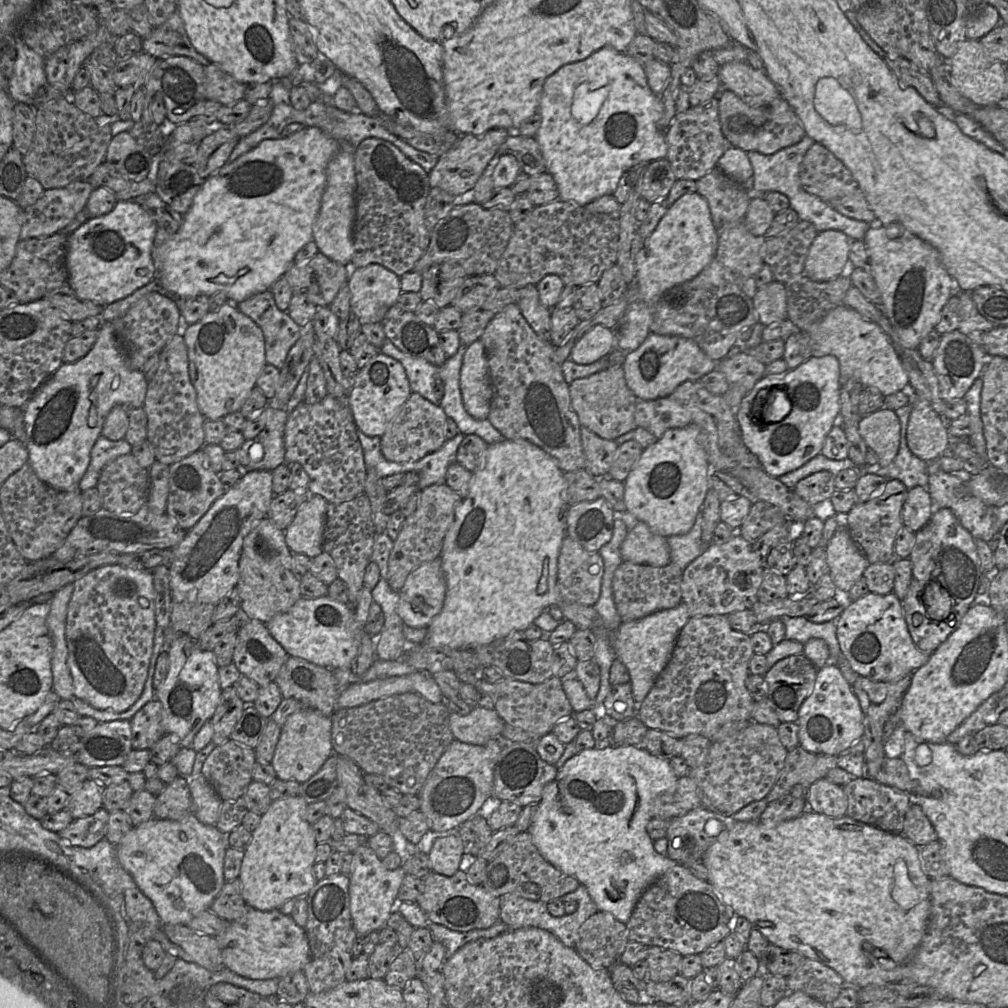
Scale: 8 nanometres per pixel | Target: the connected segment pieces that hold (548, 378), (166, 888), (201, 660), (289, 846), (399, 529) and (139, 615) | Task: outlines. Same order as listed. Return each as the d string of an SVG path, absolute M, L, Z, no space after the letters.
M516 303L507 305L494 316L480 340L486 349L493 388L488 416L491 424L505 439L528 440L543 449L554 458L564 473L586 469L586 458L581 441L581 424L571 404L569 384L565 381L562 365L553 360L556 347L537 336Z
M194 813L181 820L153 818L140 824L116 847L121 866L153 903L162 923L185 924L209 909L225 884L223 867L228 834L201 823Z
M181 635L168 650L169 666L165 680L155 691L162 706L163 726L181 747L192 748L195 735L212 718L222 693L219 667L212 651L202 650L196 639Z
M291 796L272 801L261 816L244 851L239 875L242 897L250 908L279 909L288 900L308 894L317 883L313 870L317 842L312 825L306 819L307 807L303 797Z
M433 484L421 490L418 506L410 516L405 517L400 510L389 515L385 533L394 541L394 546L389 557L386 580L393 591L399 593L412 571L440 557L444 538L455 519L455 511L461 500L447 484Z
M105 565L73 584L65 627L73 695L98 709L125 711L143 691L152 655L156 629L153 573Z

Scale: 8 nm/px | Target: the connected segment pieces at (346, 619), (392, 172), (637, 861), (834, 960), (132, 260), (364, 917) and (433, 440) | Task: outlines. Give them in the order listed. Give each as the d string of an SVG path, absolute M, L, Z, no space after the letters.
M366 587L360 591L355 609L328 596L315 599L301 597L290 609L275 615L266 626L271 636L289 656L302 658L329 669L350 668L372 603L371 590Z
M368 137L354 150L356 175L356 214L353 226L352 269L370 264L380 264L400 278L413 270L416 262L426 252L431 231L425 224L424 209L431 190L429 173L408 158L398 147L381 138Z
M598 745L592 749L586 749L574 755L560 768L554 780L546 784L543 789L542 797L537 805L533 822L528 829L532 835L534 844L540 851L541 855L552 865L558 868L568 876L574 877L584 885L596 903L599 911L611 913L617 920L626 924L644 891L661 875L667 872L677 863L667 855L661 855L654 849L654 840L651 839L647 832L647 825L654 817L654 803L658 795L662 793L674 793L677 789L678 776L676 776L669 760L657 757L645 748L633 745Z
M805 810L799 817L782 821L774 827L765 827L759 821L728 820L728 827L720 833L705 852L703 863L708 869L707 881L712 885L723 904L734 912L735 917L746 918L770 944L796 951L807 959L818 961L832 968L849 986L862 988L901 980L901 965L905 964L919 947L931 912L930 878L923 871L918 847L902 834L882 831L846 815L834 818L812 810Z
M117 201L109 213L91 218L68 236L68 283L77 297L107 306L156 279L152 249L156 223L138 203Z
M368 844L358 847L353 854L354 859L349 875L350 912L357 936L365 937L387 926L386 923L396 908L398 892L406 871L403 866L395 870L386 869L382 860Z
M412 392L397 417L381 437L383 456L392 462L404 463L422 459L438 450L445 443L448 416L440 405L436 405Z

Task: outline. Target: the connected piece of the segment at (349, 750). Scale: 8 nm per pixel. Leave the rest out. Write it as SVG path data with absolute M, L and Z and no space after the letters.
M416 693L337 709L331 716L333 754L351 759L367 774L382 776L403 795L420 797L430 772L455 739L449 727L450 713L447 703L434 704Z

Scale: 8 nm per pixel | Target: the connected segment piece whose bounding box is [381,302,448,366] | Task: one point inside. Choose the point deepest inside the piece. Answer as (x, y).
(405, 330)

